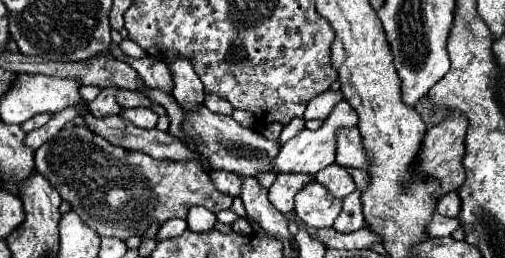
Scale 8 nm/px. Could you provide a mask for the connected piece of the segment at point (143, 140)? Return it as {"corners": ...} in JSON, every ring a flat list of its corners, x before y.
{"corners":[[83,106,83,120,91,130,95,130,99,136,103,136,107,142,123,146,127,150,141,150,153,158,167,158,167,160,197,160,197,154,189,150,189,146,177,138,173,138,167,132,161,132,157,128,153,130,141,130,133,126,131,122,125,122,121,116,109,116,109,118,93,118]]}

